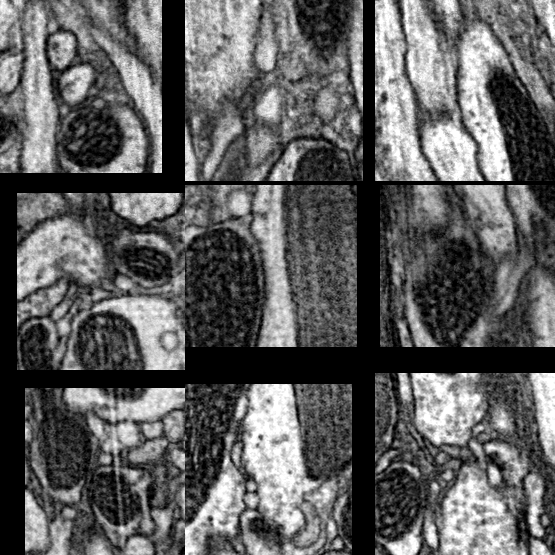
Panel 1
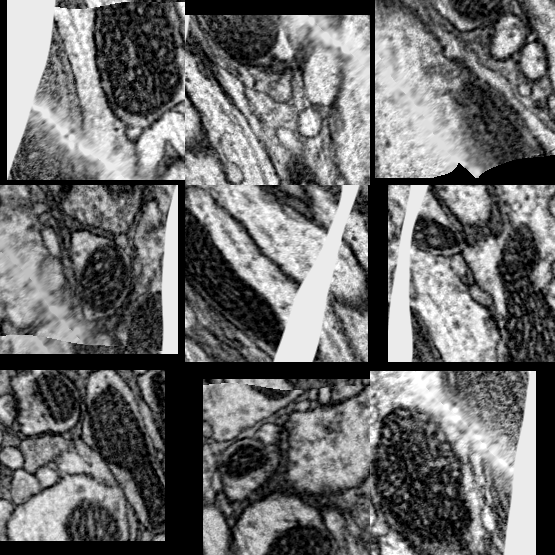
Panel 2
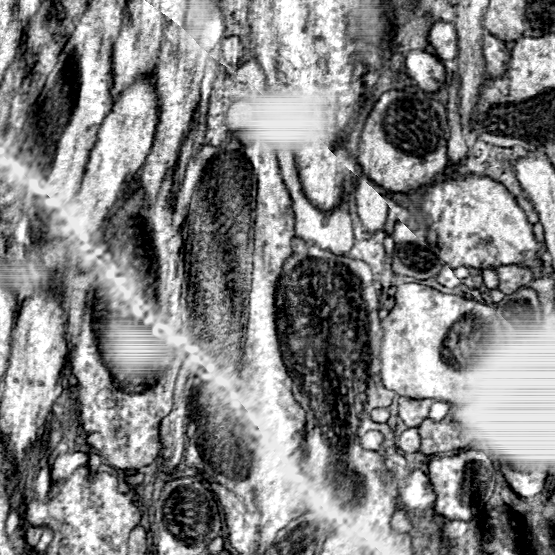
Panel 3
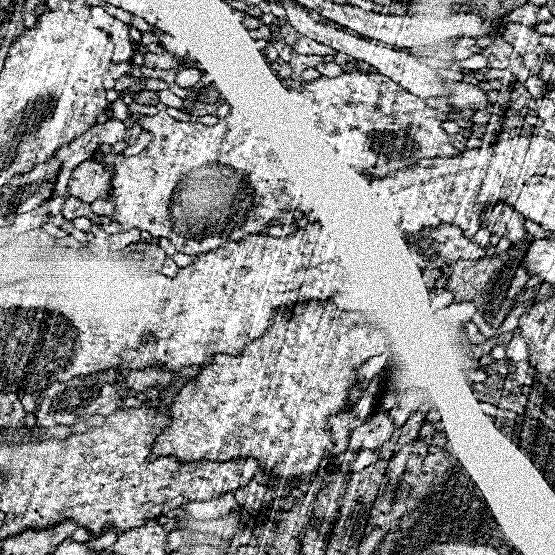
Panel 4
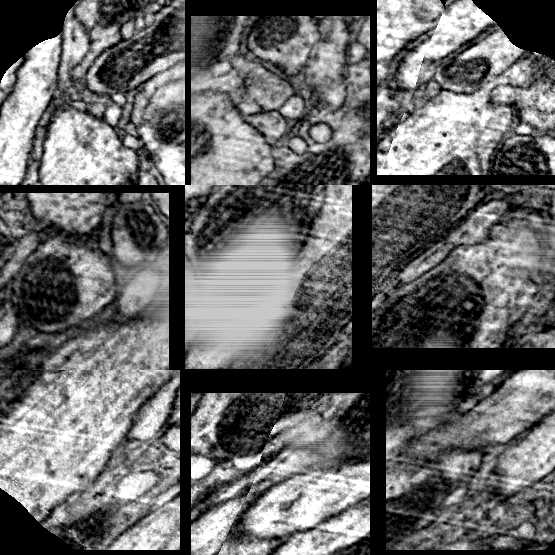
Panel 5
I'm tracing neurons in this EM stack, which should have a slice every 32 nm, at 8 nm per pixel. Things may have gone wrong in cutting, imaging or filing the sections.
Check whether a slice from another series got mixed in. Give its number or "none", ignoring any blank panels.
4

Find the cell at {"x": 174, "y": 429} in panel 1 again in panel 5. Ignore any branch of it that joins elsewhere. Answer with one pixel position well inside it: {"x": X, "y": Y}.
{"x": 272, "y": 124}

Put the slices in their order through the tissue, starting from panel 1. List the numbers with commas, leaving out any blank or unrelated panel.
1, 2, 3, 5

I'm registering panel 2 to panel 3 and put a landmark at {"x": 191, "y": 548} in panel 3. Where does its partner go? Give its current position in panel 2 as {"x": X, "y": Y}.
{"x": 100, "y": 247}

